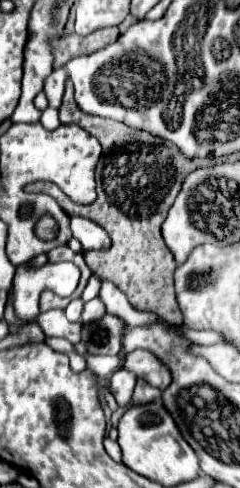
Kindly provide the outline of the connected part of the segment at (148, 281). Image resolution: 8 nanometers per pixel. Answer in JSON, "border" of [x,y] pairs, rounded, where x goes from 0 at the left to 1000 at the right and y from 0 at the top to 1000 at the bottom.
{"border":[[[279,162],[263,211],[246,219],[254,252],[313,252],[371,268],[429,301],[421,326],[404,334],[404,408],[379,420],[304,416],[238,379],[221,375],[129,375],[113,379],[113,395],[196,395],[238,408],[263,432],[288,445],[363,445],[413,457],[463,482],[463,510],[454,514],[363,514],[346,518],[371,551],[479,580],[538,621],[563,633],[638,637],[679,650],[713,666],[763,666],[763,641],[729,613],[721,592],[721,559],[729,535],[713,514],[696,510],[671,486],[671,461],[696,445],[704,424],[721,420],[763,367],[871,334],[871,326],[779,326],[713,289],[638,281],[629,273],[546,264],[496,248],[429,244],[396,236],[346,232],[304,203],[304,174]]]}

